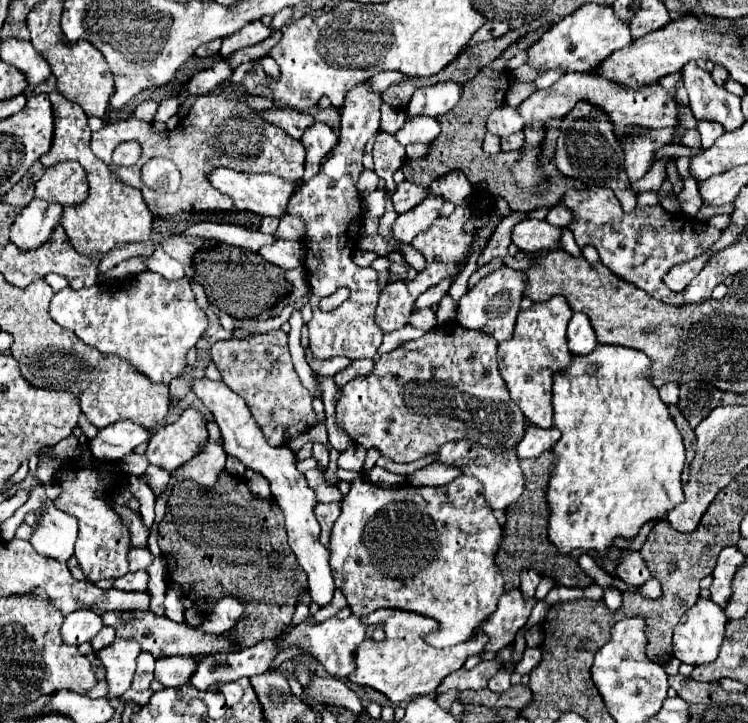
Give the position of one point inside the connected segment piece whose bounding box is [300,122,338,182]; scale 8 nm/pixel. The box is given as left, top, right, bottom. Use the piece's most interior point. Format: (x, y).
(318, 140)

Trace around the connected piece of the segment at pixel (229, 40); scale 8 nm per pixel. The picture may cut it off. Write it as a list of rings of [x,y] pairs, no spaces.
[[[250,22],[250,24],[246,24],[244,28],[240,28],[240,32],[232,34],[232,36],[226,36],[226,38],[222,40],[222,50],[220,50],[220,54],[226,58],[226,56],[230,56],[232,52],[236,52],[236,50],[240,50],[240,48],[254,46],[254,44],[258,44],[260,40],[266,40],[270,34],[272,34],[272,30],[266,28],[262,22]]]

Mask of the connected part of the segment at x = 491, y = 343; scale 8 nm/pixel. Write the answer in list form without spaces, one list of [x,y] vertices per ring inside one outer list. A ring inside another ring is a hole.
[[[450,322],[450,324],[442,324],[442,326],[436,326],[434,330],[426,332],[422,338],[418,340],[412,340],[412,342],[404,342],[400,344],[396,350],[388,352],[388,354],[382,354],[376,362],[374,362],[374,368],[368,376],[364,378],[354,378],[350,380],[346,386],[342,386],[342,398],[338,400],[338,406],[336,406],[336,422],[338,426],[348,432],[348,436],[352,438],[354,444],[360,444],[364,448],[376,448],[382,456],[388,456],[392,458],[394,462],[398,464],[408,464],[408,462],[414,462],[418,458],[424,458],[428,454],[434,454],[440,450],[442,444],[446,442],[452,442],[452,440],[474,440],[482,446],[488,446],[488,448],[514,448],[518,446],[520,438],[524,436],[524,414],[520,412],[520,408],[512,402],[508,390],[506,390],[506,384],[498,372],[498,366],[496,366],[496,340],[492,340],[492,336],[486,336],[484,332],[478,332],[478,330],[464,330],[458,322]]]

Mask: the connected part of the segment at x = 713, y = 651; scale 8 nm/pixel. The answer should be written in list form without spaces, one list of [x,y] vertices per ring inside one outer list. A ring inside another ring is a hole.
[[[700,598],[692,608],[688,608],[684,612],[684,616],[680,618],[680,622],[674,630],[674,640],[672,640],[674,658],[678,658],[684,664],[692,664],[692,666],[708,664],[708,662],[716,660],[720,644],[722,644],[726,622],[728,622],[728,618],[724,616],[720,606],[716,606],[712,600]]]

